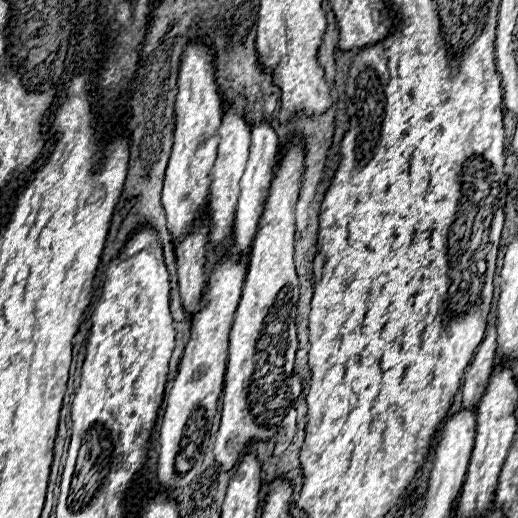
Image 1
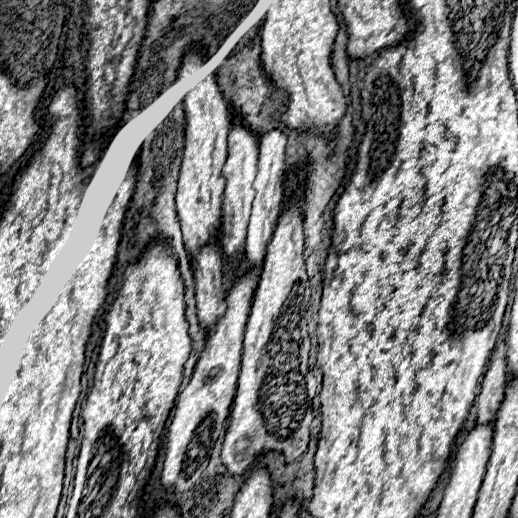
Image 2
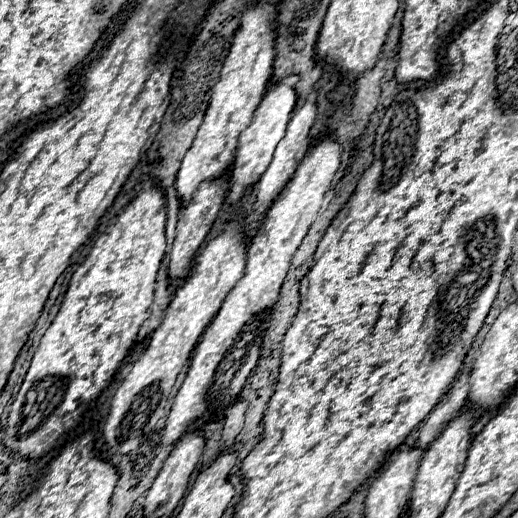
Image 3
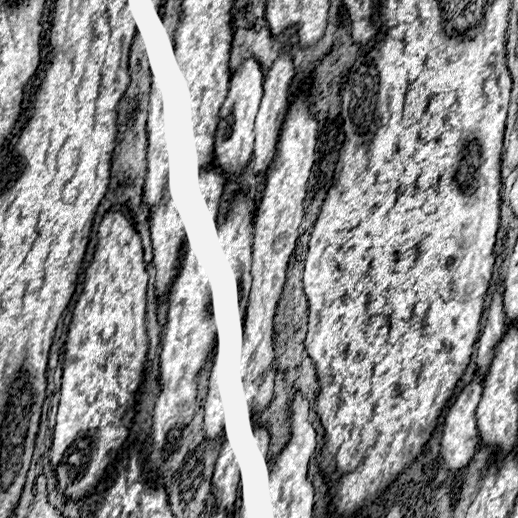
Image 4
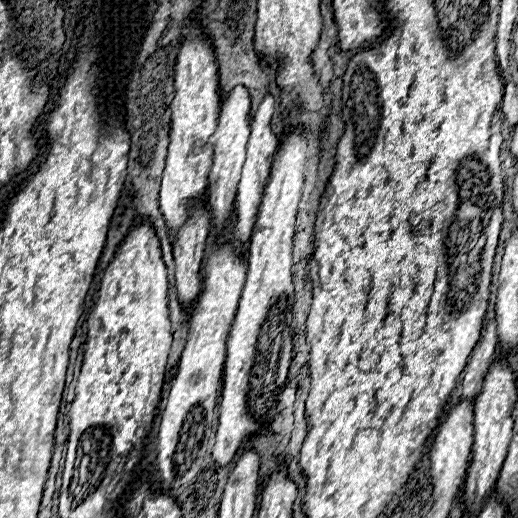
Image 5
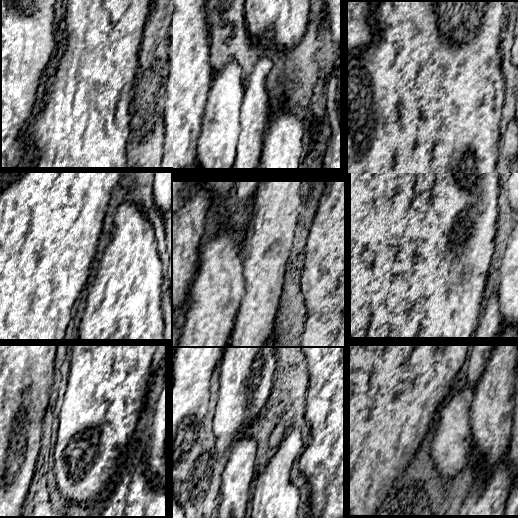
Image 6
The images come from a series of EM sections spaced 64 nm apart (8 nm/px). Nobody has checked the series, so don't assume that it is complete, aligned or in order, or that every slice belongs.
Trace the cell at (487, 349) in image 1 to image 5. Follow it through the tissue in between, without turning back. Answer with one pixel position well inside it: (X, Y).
(481, 360)

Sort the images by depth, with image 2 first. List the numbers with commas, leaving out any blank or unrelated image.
2, 1, 5, 3, 6, 4

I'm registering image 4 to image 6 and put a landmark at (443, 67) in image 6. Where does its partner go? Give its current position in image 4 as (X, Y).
(449, 63)

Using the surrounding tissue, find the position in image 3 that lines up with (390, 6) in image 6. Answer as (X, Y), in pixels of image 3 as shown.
(453, 50)

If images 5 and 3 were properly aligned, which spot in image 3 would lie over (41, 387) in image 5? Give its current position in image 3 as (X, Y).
(14, 321)

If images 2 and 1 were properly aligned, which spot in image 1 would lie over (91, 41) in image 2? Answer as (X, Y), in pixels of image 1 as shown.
(102, 49)

